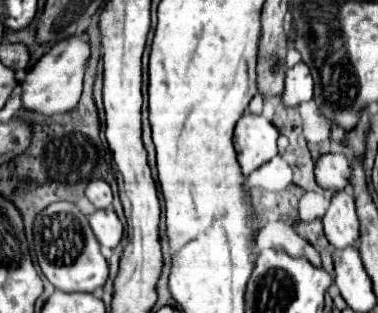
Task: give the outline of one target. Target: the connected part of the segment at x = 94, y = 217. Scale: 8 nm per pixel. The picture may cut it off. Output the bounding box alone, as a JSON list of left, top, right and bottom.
[90,209,124,249]

